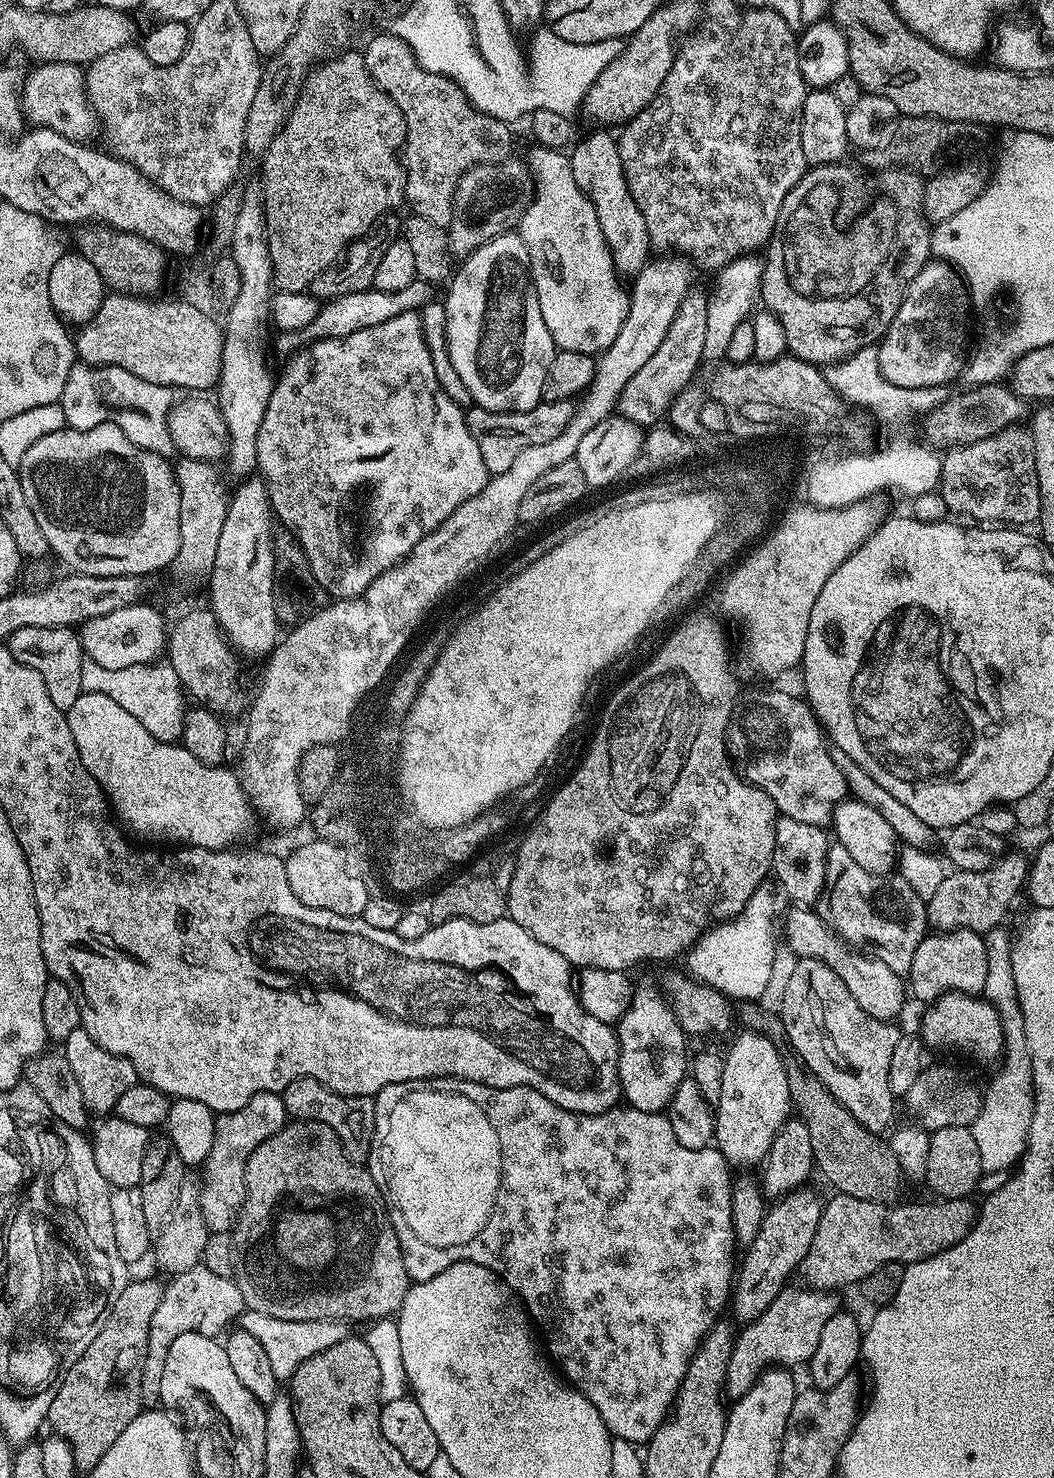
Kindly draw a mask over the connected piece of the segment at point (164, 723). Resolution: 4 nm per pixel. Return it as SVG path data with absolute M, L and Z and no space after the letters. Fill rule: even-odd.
M86 658L82 666L81 681L81 691L106 694L122 710L129 711L154 738L168 743L179 743L188 706L187 703L184 704L186 696L178 682L178 676L167 662L138 663L120 671L110 671Z

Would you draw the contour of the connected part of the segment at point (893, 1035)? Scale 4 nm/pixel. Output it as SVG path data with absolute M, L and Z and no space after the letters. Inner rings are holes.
M805 956L795 963L778 1005L793 1053L862 1126L874 1134L887 1133L894 1103L890 1090L890 1058L900 1041L901 1029L896 1029L895 1023L870 1018L850 990L846 990L846 982L823 961Z

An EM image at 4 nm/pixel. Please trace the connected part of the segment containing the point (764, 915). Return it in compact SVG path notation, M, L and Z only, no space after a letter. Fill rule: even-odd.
M771 883L760 884L758 890L754 890L750 902L746 902L746 906L733 920L725 920L724 923L715 925L696 941L694 948L697 958L700 959L696 968L704 972L703 983L711 984L725 996L733 999L736 997L740 1002L756 1002L761 999L759 996L767 990L768 983L772 980L772 967L776 964L776 940L772 937L772 919L776 916L775 891L777 889Z

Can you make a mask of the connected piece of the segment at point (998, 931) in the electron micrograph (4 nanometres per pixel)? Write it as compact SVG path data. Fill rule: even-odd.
M1003 927L993 928L984 936L986 946L986 980L981 995L999 1016L1004 1036L1002 1066L993 1078L989 1088L985 1089L980 1114L970 1126L977 1143L982 1161L981 1171L994 1174L1002 1170L1009 1171L1019 1163L1028 1144L1029 1126L1033 1120L1033 1068L1029 1050L1026 1046L1025 1019L1022 1018L1021 1004L1018 1002L1017 983L1014 982L1012 940Z

